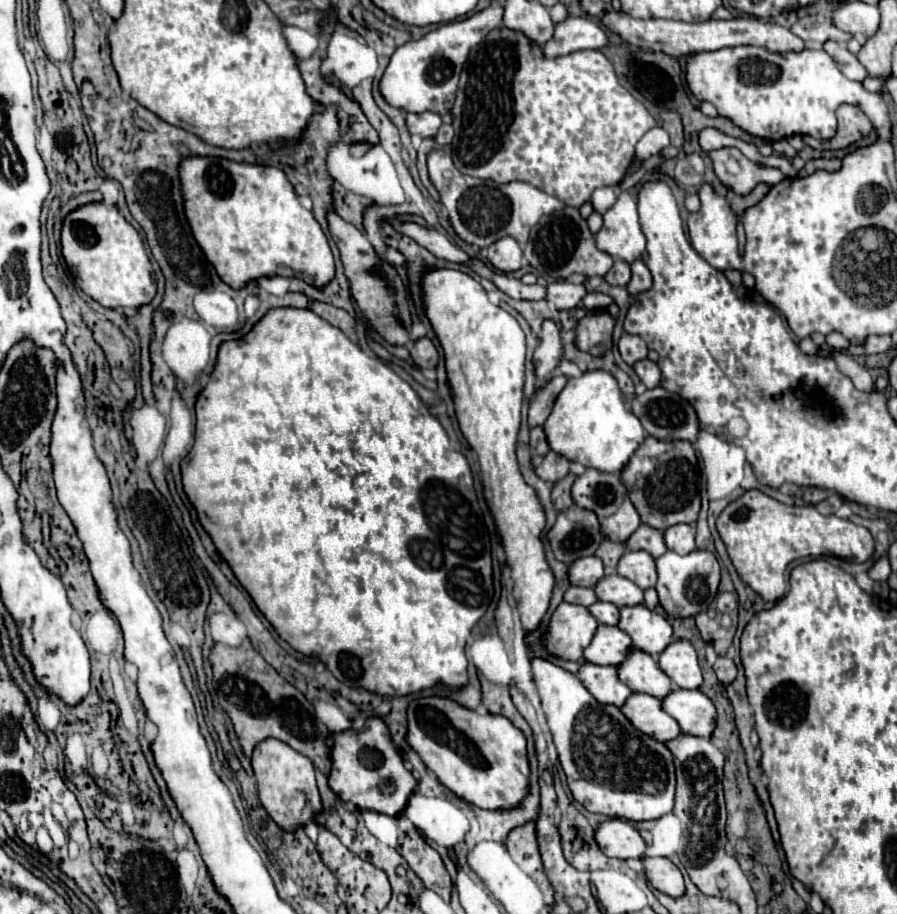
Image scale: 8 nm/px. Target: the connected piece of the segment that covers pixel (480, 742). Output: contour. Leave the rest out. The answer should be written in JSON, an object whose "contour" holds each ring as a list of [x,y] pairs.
{"contour":[[[447,698],[413,700],[407,716],[409,746],[457,798],[483,810],[513,810],[527,798],[531,776],[527,738],[505,716],[481,716]]]}

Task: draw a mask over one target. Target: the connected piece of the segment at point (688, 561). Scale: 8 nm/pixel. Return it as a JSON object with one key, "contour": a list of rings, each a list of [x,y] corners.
{"contour":[[[667,550],[663,556],[657,558],[657,574],[659,580],[655,588],[659,592],[659,602],[669,616],[679,618],[697,616],[699,612],[707,610],[721,582],[719,560],[709,550],[693,550],[689,554],[677,554],[673,550]]]}

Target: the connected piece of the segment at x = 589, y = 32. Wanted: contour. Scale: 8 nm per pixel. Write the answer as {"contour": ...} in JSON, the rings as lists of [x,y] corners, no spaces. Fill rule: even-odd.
{"contour":[[[567,18],[555,26],[555,38],[543,46],[549,58],[563,56],[575,50],[599,50],[609,46],[609,36],[597,20],[591,18]]]}

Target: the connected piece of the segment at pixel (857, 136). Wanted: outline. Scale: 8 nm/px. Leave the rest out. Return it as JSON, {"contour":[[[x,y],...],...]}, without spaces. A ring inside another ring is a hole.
{"contour":[[[849,104],[839,106],[837,120],[839,120],[839,128],[837,128],[835,138],[821,142],[821,150],[847,148],[847,146],[859,142],[861,138],[865,138],[873,130],[871,120],[857,106],[849,106]]]}

